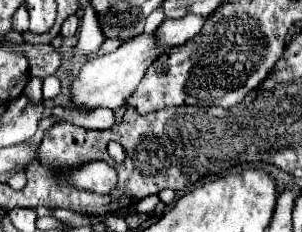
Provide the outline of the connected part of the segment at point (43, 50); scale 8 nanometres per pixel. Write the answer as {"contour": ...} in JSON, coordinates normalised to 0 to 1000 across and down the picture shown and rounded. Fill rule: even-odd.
{"contour":[[[86,190],[79,198],[86,241],[99,250],[99,328],[152,336],[192,310],[199,293],[199,233],[166,190]]]}

